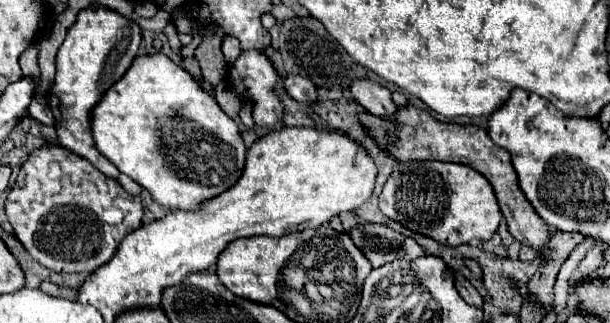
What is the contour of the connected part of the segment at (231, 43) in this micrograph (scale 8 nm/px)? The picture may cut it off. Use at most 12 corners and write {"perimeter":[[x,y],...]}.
{"perimeter":[[223,40],[223,56],[231,64],[241,54],[239,40]]}

